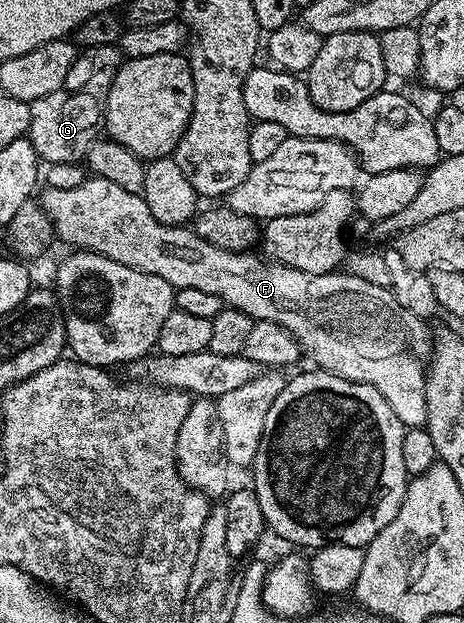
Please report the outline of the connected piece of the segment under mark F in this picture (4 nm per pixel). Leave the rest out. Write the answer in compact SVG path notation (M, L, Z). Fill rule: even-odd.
M91 175L73 190L46 188L43 193L40 203L52 222L55 237L71 244L71 249L95 252L104 258L112 258L112 262L132 266L144 274L156 274L176 290L192 287L204 290L205 294L218 295L223 305L248 314L254 321L267 320L281 324L293 334L299 349L305 355L307 352L318 363L315 365L321 371L380 390L388 406L396 410L396 418L400 418L406 428L420 428L425 425L424 386L432 351L432 332L431 329L426 329L427 321L407 310L401 299L395 293L393 296L382 282L353 276L349 270L310 276L307 272L290 268L287 264L271 262L261 255L254 256L253 251L229 252L220 246L212 246L212 242L204 242L204 238L197 236L189 227L161 224L156 218L152 218L152 210L148 210L148 202L144 202L141 194L124 190L116 186L116 182L108 182L99 176Z

